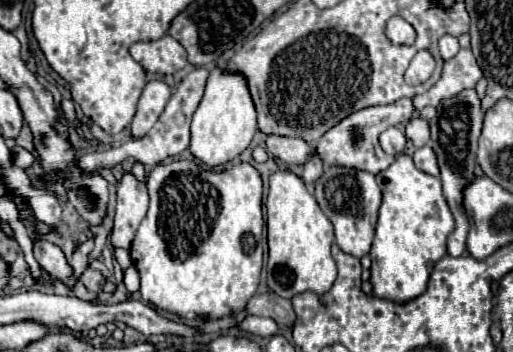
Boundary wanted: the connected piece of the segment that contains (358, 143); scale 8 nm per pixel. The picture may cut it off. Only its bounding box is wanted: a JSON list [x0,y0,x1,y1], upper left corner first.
[316,98,416,174]

